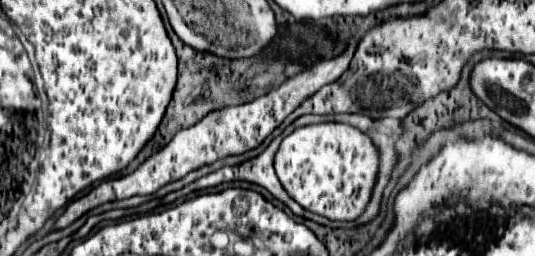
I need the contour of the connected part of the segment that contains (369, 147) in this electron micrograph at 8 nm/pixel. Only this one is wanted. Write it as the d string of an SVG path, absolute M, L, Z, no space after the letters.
M344 123L306 125L280 143L274 171L286 193L304 209L332 221L354 221L366 207L378 173L378 153L370 137Z

